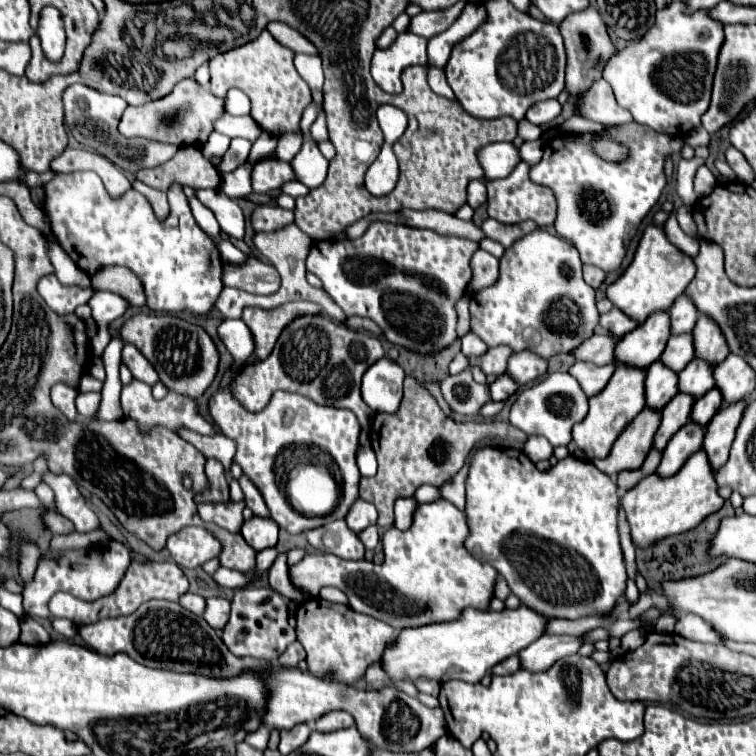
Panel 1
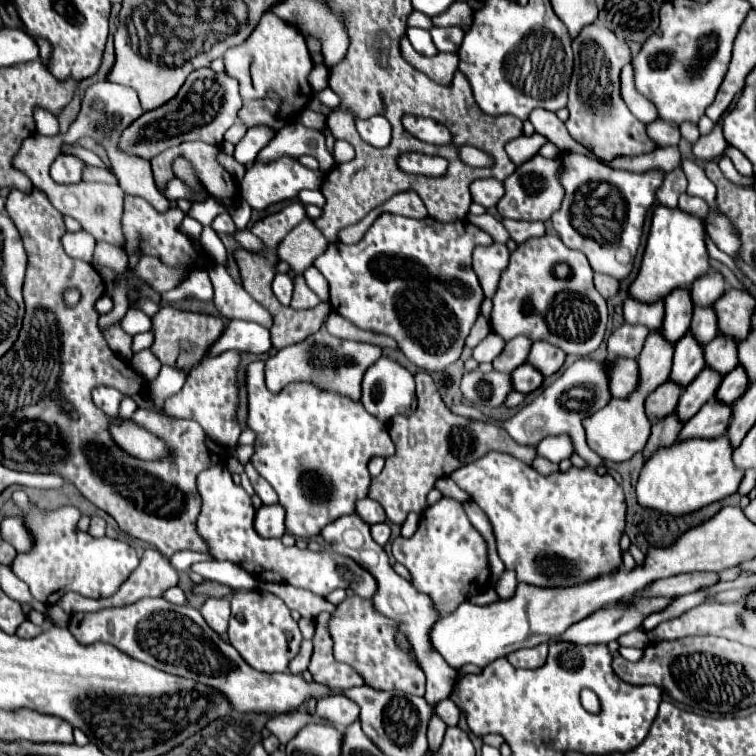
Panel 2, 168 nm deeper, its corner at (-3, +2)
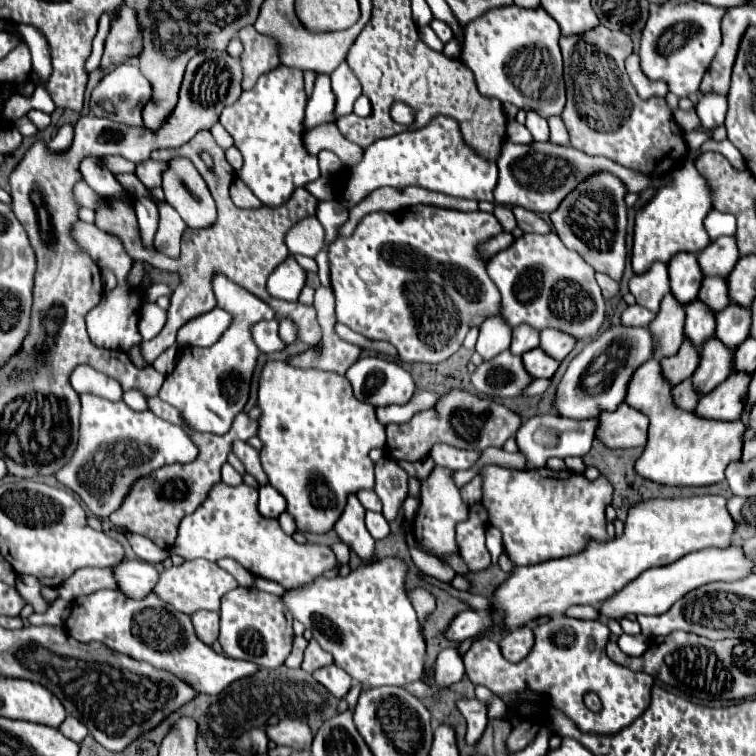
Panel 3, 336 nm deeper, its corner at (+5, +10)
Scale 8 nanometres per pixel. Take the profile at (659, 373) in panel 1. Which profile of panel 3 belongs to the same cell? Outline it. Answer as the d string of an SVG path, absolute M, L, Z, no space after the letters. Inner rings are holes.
M693 301L685 307L685 337L693 341L693 345L701 347L709 337L713 337L715 315L701 303Z

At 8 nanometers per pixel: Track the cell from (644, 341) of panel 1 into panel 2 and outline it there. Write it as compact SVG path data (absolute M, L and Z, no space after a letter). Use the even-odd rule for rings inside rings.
M675 289L665 297L665 319L661 325L661 333L667 341L679 341L691 323L693 315L693 301L691 301L691 289Z

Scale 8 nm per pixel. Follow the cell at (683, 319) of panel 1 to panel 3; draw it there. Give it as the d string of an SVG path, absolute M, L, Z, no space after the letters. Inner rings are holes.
M721 237L697 255L703 277L729 277L737 259L739 251L735 245L735 237Z

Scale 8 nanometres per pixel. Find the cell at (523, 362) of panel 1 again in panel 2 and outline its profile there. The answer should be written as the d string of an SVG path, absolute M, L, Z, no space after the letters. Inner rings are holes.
M535 341L533 349L529 353L529 363L535 365L537 369L541 369L543 375L553 375L563 367L565 357L567 355L559 347L555 347L547 341Z

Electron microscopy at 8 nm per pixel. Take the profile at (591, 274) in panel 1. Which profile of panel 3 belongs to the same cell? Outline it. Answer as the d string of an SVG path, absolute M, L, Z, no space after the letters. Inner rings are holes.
M595 273L595 279L597 279L597 283L599 283L605 299L611 299L611 297L617 295L617 291L619 291L619 283L617 281L613 281L611 277L605 277L603 273Z

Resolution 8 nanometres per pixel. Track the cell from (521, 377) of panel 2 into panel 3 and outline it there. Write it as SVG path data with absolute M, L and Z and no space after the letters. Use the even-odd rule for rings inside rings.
M531 349L529 353L523 353L521 359L523 359L523 365L525 365L525 371L533 379L539 379L539 377L549 379L559 367L559 363L555 359L551 359L551 357L547 357L541 349Z

